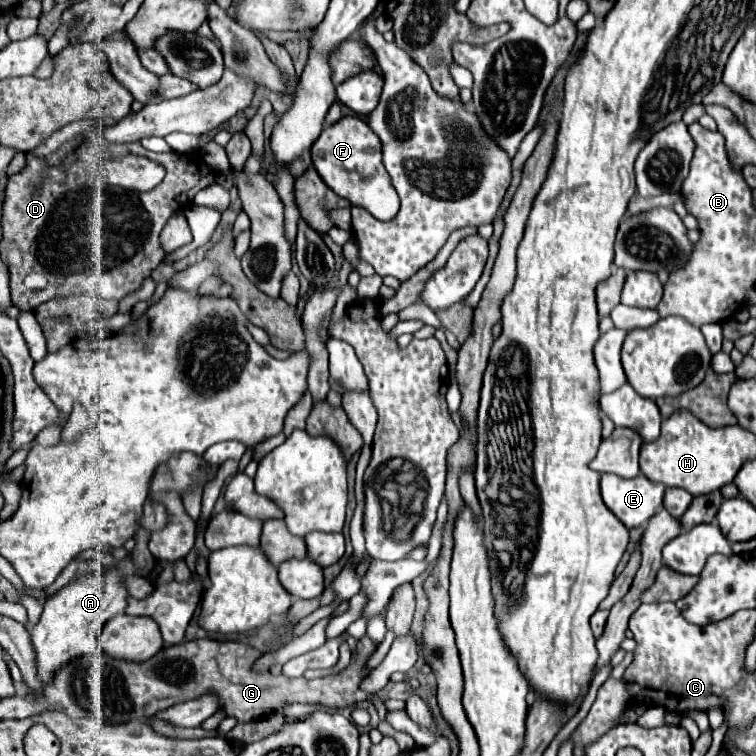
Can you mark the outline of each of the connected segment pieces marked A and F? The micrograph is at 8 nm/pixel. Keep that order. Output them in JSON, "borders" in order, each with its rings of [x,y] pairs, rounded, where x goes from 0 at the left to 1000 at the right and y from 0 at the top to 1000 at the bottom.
{"borders":[[[[169,742],[161,758],[159,755],[140,755],[140,761],[116,758],[114,763],[87,774],[85,779],[63,790],[63,795],[58,798],[58,811],[40,840],[48,864],[50,896],[58,909],[69,903],[71,890],[79,888],[85,880],[90,880],[90,874],[122,864],[135,864],[130,856],[130,840],[140,827],[140,821],[164,808],[169,782],[161,769],[164,763],[172,761],[185,761],[177,742]]],[[[452,155],[447,163],[429,168],[413,192],[413,216],[426,239],[466,271],[484,276],[503,292],[513,292],[526,282],[526,255],[513,239],[505,218],[503,184],[476,155]]]]}

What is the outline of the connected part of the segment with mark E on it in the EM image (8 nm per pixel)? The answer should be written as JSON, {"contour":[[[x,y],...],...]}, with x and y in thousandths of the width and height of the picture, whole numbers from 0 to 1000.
{"contour":[[[817,628],[794,631],[794,652],[799,668],[831,697],[849,697],[876,671],[881,644],[862,639],[852,628],[825,634]]]}

